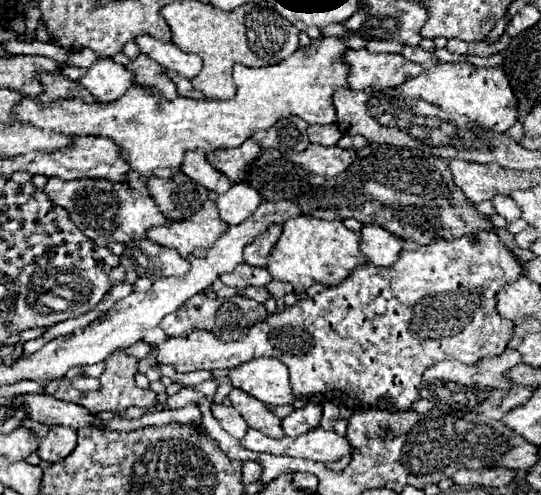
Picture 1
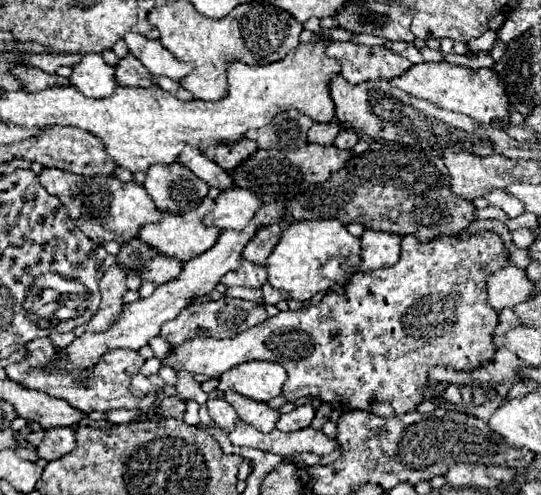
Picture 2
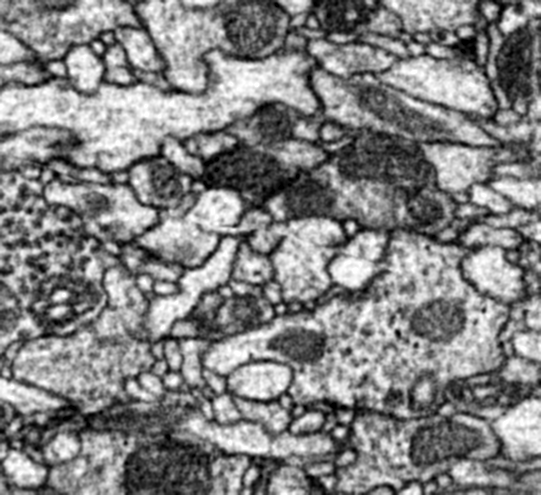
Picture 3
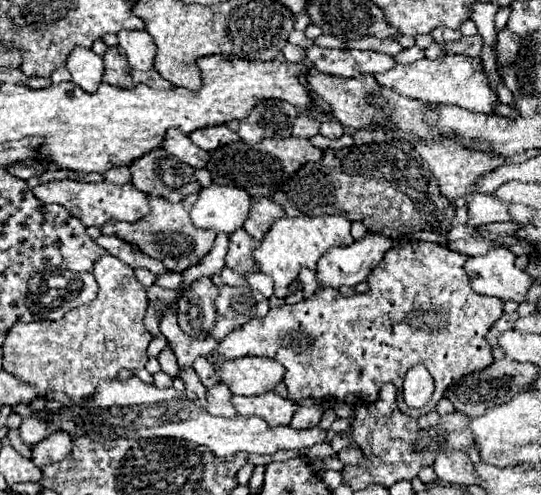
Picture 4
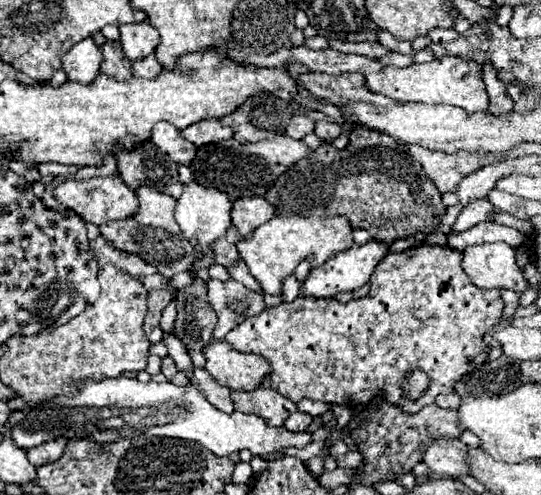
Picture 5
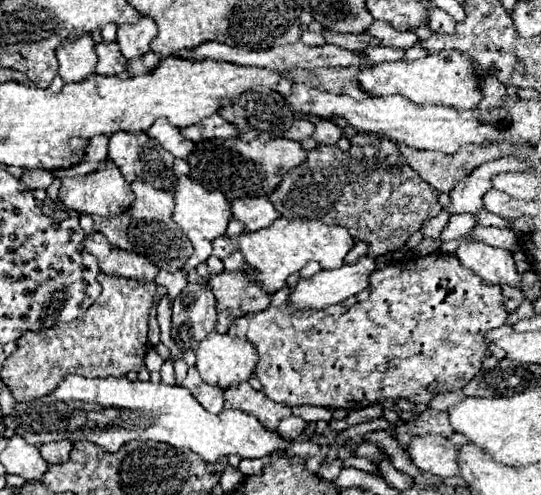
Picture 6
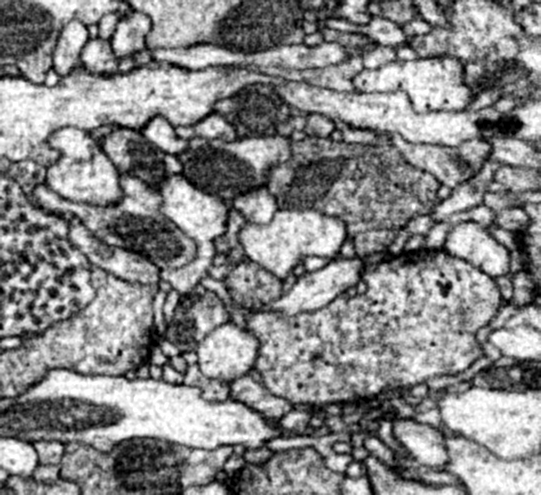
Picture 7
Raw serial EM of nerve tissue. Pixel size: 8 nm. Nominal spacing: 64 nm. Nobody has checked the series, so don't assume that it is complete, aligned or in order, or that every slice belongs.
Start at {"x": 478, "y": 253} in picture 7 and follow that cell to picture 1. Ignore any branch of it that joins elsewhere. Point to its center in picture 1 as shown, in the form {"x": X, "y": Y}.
{"x": 521, "y": 299}

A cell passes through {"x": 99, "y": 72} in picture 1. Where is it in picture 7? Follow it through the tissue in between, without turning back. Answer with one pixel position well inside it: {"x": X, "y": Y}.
{"x": 73, "y": 39}

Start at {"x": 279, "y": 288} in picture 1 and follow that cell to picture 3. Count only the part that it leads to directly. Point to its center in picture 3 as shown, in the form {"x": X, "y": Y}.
{"x": 272, "y": 292}

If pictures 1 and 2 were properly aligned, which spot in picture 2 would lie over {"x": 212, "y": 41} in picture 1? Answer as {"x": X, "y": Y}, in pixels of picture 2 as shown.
{"x": 205, "y": 46}

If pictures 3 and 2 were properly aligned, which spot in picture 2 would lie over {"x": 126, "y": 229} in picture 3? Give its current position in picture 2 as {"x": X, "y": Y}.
{"x": 120, "y": 223}

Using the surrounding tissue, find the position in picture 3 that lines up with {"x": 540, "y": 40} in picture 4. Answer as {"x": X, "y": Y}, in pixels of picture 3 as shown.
{"x": 533, "y": 41}

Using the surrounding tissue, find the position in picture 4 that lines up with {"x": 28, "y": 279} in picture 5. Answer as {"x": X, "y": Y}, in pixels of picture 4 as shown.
{"x": 25, "y": 269}

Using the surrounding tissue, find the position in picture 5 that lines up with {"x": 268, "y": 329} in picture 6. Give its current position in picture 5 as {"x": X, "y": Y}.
{"x": 271, "y": 327}

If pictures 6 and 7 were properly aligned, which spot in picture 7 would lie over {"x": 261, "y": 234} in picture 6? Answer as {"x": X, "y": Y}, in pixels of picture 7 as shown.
{"x": 263, "y": 232}

